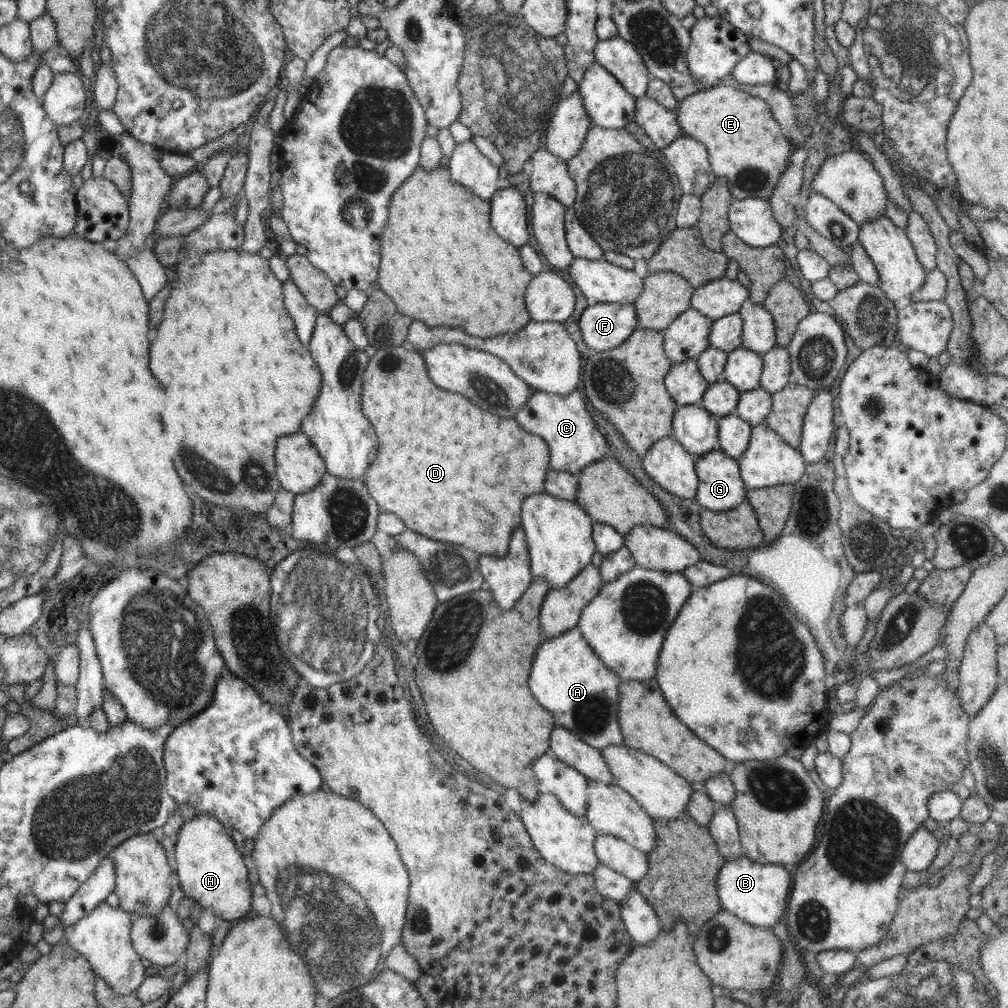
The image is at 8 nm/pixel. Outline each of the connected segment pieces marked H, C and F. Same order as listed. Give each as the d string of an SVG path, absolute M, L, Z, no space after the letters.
M202 813L186 819L180 827L174 851L179 888L187 897L212 910L219 921L232 921L250 912L253 895L243 854L214 815Z
M532 389L526 404L517 410L513 419L526 432L532 432L547 442L550 451L549 468L552 470L578 475L579 470L608 455L606 439L594 426L593 418L586 408L584 393L580 390L561 395Z
M590 303L580 315L579 327L589 349L596 352L620 346L637 326L633 303Z

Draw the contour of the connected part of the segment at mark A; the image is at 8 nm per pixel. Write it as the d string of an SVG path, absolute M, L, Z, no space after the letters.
M576 626L560 636L546 637L535 654L530 668L530 690L534 698L554 714L555 726L576 733L596 749L624 745L618 724L618 687L622 680L598 658L579 628Z

